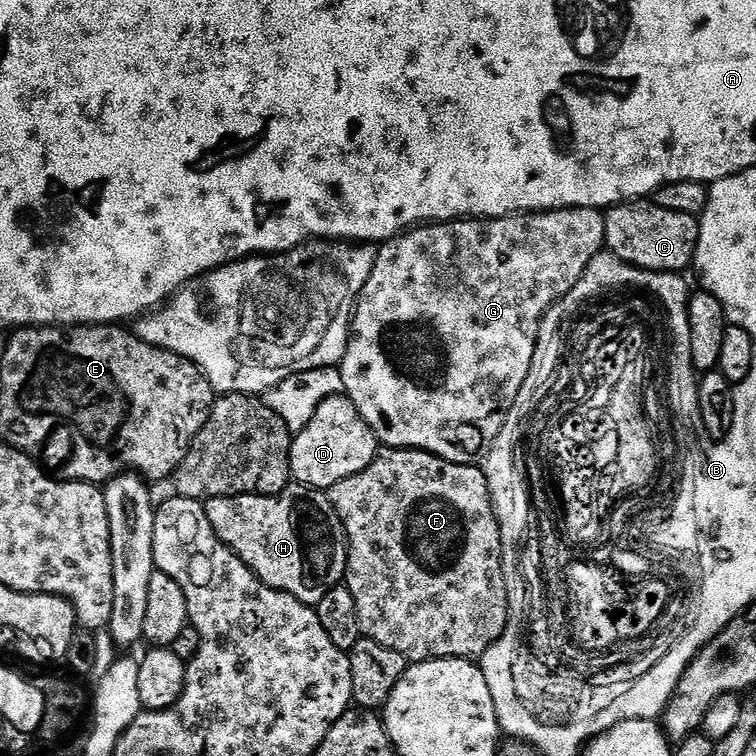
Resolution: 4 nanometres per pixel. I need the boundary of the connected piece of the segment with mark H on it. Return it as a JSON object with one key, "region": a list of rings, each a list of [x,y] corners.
{"region":[[[289,483],[277,496],[223,496],[204,504],[210,526],[221,542],[241,560],[264,584],[279,592],[290,594],[304,604],[317,605],[329,590],[345,579],[348,571],[348,535],[334,506],[328,501],[327,491],[305,488],[303,484]]]}

